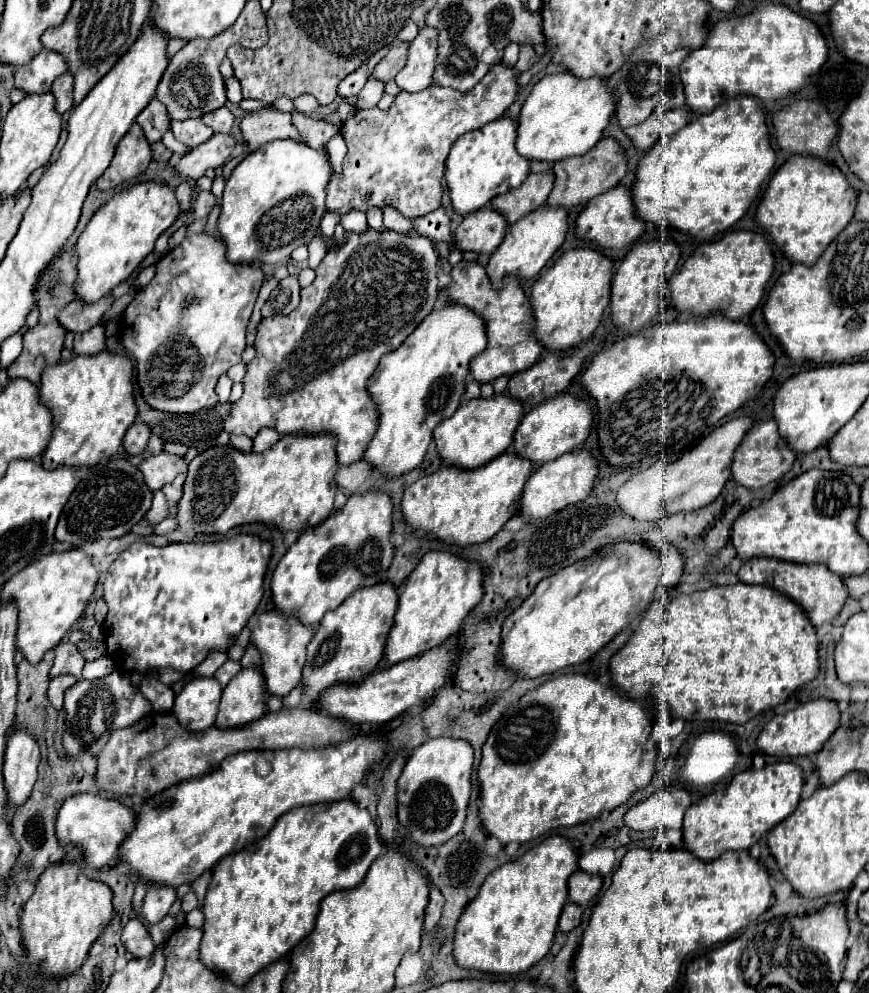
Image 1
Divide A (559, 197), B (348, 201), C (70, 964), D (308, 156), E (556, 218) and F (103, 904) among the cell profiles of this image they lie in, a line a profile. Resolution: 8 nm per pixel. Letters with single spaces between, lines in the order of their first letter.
A
B
C F
D
E

